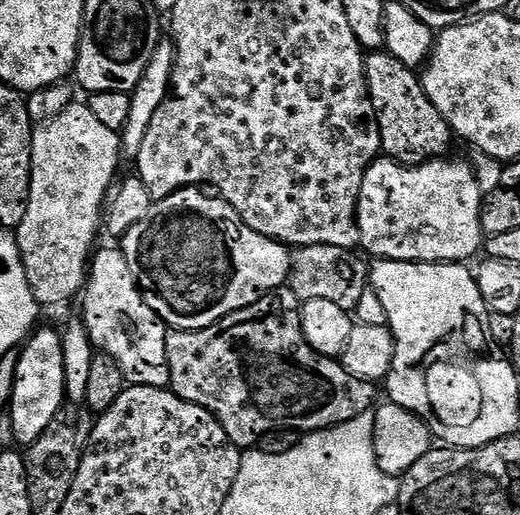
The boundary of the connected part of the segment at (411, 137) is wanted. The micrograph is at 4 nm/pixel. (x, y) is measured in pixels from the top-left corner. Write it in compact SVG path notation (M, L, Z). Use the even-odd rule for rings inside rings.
M385 49L370 52L365 62L367 88L377 117L382 154L404 165L444 158L450 152L447 150L451 147L453 132L445 117L437 113L437 105L429 101L422 78L412 68L401 65L401 61Z

